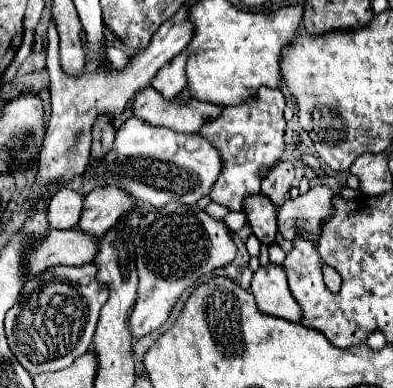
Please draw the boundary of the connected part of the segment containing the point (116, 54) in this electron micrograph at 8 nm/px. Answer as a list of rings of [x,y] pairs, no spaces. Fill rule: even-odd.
[[[107,47],[106,50],[108,60],[114,68],[122,69],[128,65],[130,57],[127,56],[122,50],[115,47]]]

